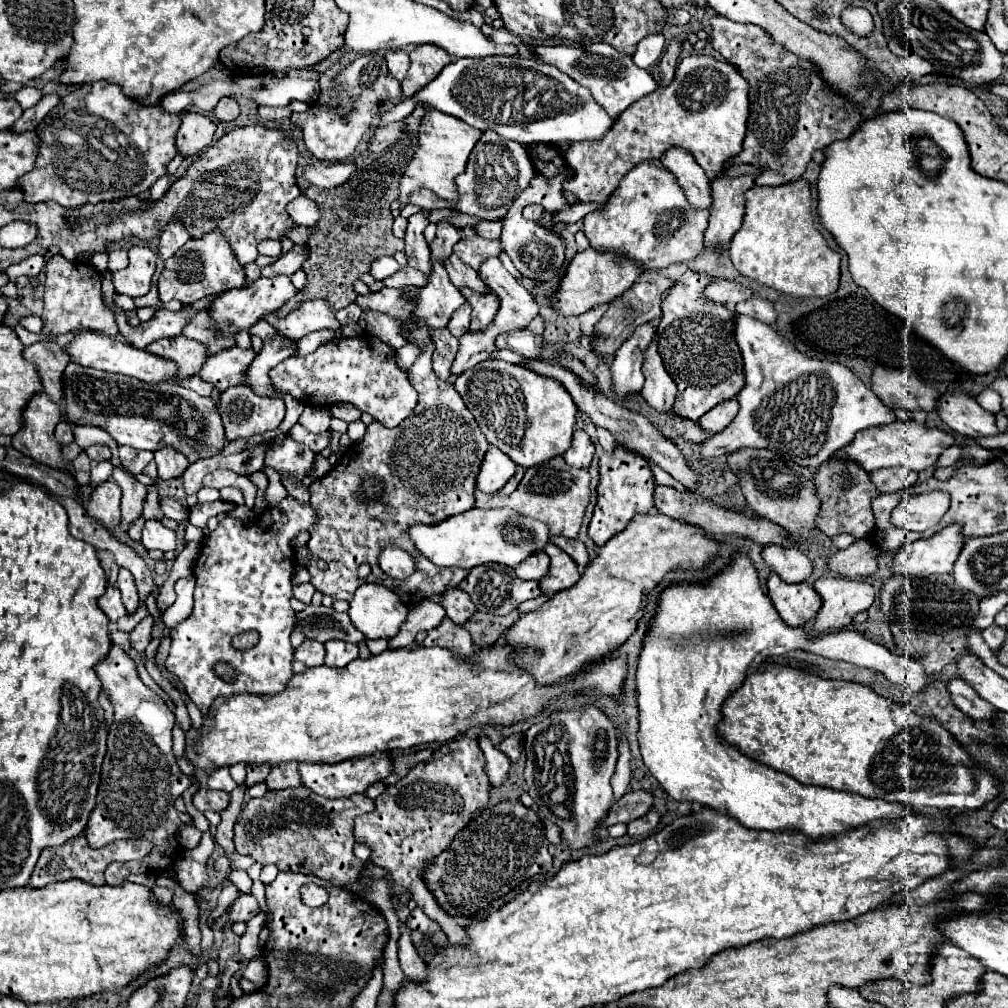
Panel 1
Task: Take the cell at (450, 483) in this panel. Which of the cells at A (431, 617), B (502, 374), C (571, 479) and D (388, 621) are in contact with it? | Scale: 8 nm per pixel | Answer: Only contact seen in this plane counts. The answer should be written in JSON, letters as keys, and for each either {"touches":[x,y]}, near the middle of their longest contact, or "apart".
{"A":{"touches":[419,602]},"B":{"touches":[471,413]},"C":{"touches":[474,498]},"D":{"touches":[383,585]}}

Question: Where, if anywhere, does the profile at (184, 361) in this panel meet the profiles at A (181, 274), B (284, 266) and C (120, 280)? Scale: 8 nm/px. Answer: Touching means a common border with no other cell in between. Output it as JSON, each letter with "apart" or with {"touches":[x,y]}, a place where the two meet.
{"A":"apart","B":"apart","C":"apart"}

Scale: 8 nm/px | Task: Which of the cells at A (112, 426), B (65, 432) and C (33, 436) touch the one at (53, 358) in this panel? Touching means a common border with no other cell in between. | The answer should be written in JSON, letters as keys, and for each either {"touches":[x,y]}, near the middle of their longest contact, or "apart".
{"A":{"touches":[61,382]},"B":"apart","C":{"touches":[50,398]}}

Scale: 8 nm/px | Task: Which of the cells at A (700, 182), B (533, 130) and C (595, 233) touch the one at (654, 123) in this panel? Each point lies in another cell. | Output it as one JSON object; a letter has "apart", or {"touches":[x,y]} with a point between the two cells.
{"A":{"touches":[692,156]},"B":{"touches":[592,139]},"C":{"touches":[627,173]}}

